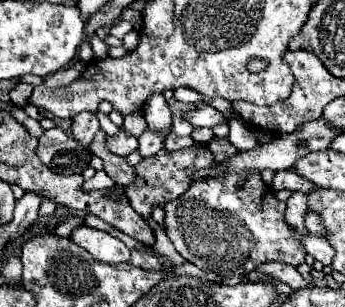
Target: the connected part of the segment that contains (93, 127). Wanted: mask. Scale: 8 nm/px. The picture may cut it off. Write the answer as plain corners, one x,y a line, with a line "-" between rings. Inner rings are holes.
81,113
81,115
75,115
73,117
71,135
81,145
89,147
89,143
93,141
93,137
95,137
97,131
99,131
99,119
95,117
95,113

